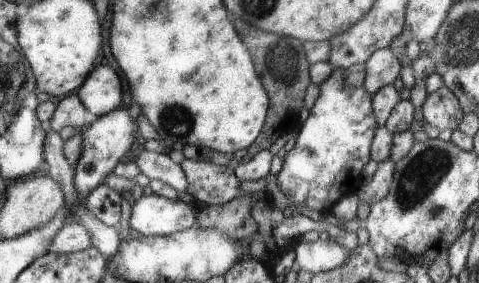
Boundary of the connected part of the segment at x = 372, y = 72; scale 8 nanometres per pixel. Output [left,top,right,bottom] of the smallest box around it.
[363,48,401,95]

